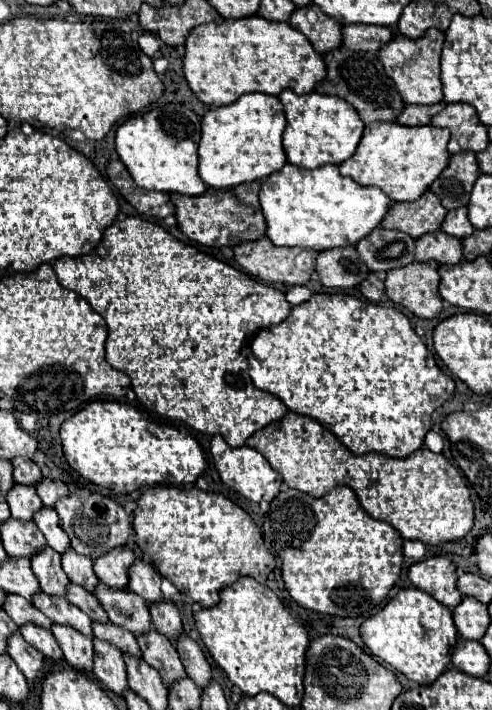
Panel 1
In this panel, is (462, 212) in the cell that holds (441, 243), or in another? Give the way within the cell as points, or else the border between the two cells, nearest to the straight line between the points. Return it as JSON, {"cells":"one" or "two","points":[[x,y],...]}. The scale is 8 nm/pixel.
{"cells":"two","points":[[441,230],[444,231],[444,233],[451,235],[452,237],[456,237],[456,239],[462,240]]}

